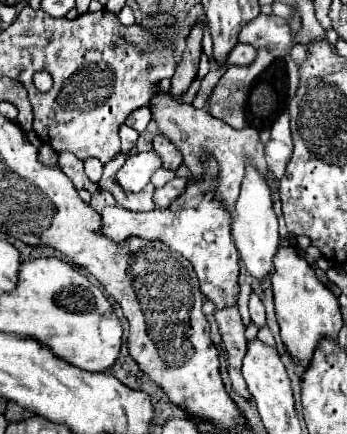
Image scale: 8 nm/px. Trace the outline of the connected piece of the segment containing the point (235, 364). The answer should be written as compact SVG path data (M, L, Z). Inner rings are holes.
M234 304L234 306L228 306L228 308L216 310L214 318L216 318L218 330L220 330L224 348L228 352L228 374L230 374L230 380L232 380L232 388L240 396L250 398L250 392L246 390L246 382L244 382L242 372L240 372L242 358L246 354L246 338L244 338L244 324L242 324L242 318L240 318L238 306Z

